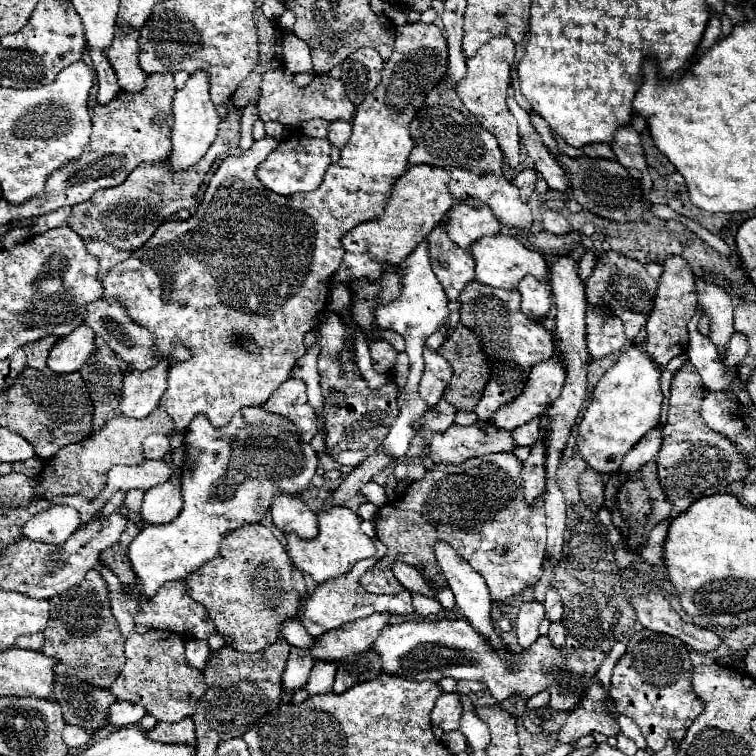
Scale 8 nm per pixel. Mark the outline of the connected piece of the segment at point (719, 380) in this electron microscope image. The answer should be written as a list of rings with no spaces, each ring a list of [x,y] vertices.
[[[700,307],[697,308],[694,318],[688,324],[688,332],[690,332],[690,344],[688,344],[688,360],[696,366],[698,374],[704,380],[704,386],[708,390],[732,390],[740,402],[744,402],[744,406],[750,406],[750,396],[748,392],[742,388],[742,380],[738,378],[738,370],[732,368],[724,368],[722,362],[718,362],[716,356],[716,348],[710,342],[710,338],[702,336],[696,328],[696,324],[702,316],[703,312]]]

